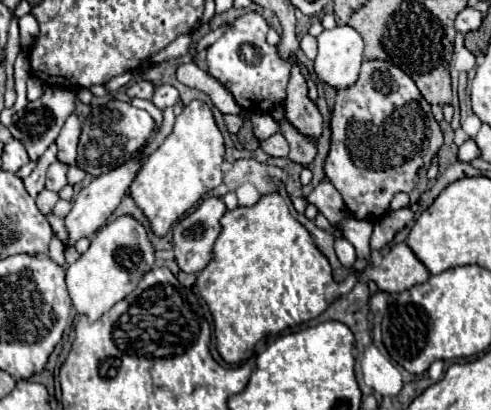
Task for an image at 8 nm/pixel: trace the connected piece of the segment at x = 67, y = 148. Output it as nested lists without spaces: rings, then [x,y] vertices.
[[[73,113],[63,129],[61,129],[61,135],[57,137],[57,147],[59,147],[59,153],[57,153],[57,159],[63,161],[63,163],[75,163],[75,157],[77,157],[77,141],[79,141],[79,129],[81,129],[81,121],[79,117]]]

